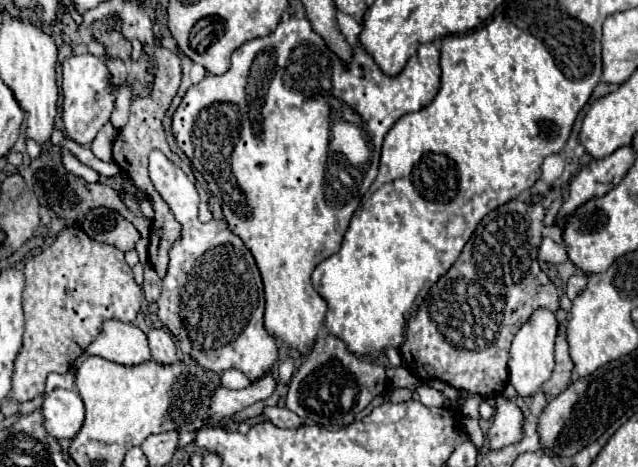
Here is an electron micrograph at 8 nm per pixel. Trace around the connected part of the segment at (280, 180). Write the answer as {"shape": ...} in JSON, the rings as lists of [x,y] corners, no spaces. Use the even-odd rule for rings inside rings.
{"shape":[[[291,16],[289,20],[279,22],[273,34],[253,38],[237,48],[231,56],[231,62],[233,64],[225,74],[207,74],[205,80],[187,90],[181,106],[173,114],[171,130],[177,138],[179,148],[203,174],[211,194],[219,200],[229,230],[245,242],[245,246],[257,260],[265,284],[265,328],[269,330],[269,334],[281,338],[291,348],[305,352],[315,342],[327,312],[327,302],[313,288],[309,276],[319,262],[339,250],[339,246],[309,246],[309,230],[349,226],[349,220],[357,210],[361,196],[367,192],[377,176],[381,144],[389,128],[403,114],[417,112],[435,98],[441,78],[439,50],[433,44],[421,44],[419,52],[405,64],[405,68],[397,76],[387,76],[361,44],[353,46],[351,64],[345,64],[341,58],[337,58],[335,52],[329,50],[325,40],[313,32],[307,18]],[[297,46],[307,46],[309,52],[297,54]],[[331,106],[343,106],[343,110],[353,110],[361,116],[363,130],[371,146],[371,160],[367,160],[365,164],[343,166],[341,158],[333,158]],[[231,130],[239,132],[239,140],[237,134],[235,138],[231,136]],[[229,142],[233,148],[231,152],[227,152]]]}

